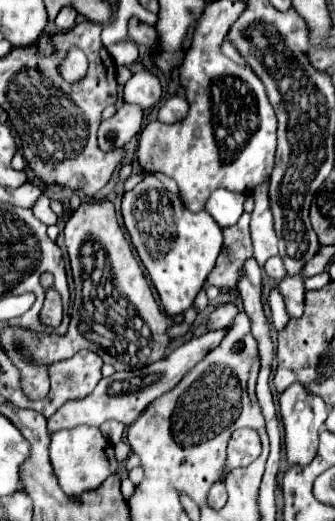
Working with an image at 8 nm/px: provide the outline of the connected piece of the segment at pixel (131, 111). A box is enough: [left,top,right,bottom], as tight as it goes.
[98,104,144,150]

